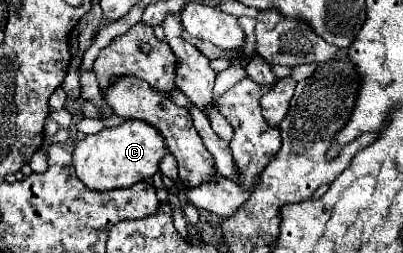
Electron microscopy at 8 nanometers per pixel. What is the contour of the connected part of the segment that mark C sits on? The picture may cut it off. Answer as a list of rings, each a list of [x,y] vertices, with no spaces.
[[[124,121],[118,127],[102,129],[100,133],[88,135],[84,141],[76,141],[72,151],[72,161],[78,179],[88,189],[112,191],[112,189],[130,187],[158,173],[158,165],[164,153],[166,153],[164,139],[160,137],[160,133],[152,129],[152,125],[144,125],[144,121]]]

